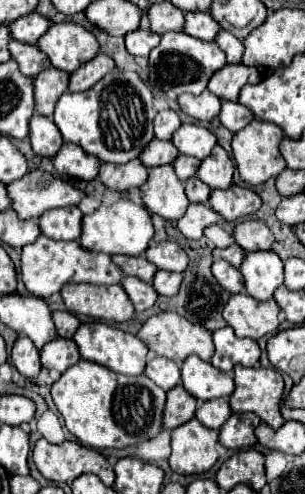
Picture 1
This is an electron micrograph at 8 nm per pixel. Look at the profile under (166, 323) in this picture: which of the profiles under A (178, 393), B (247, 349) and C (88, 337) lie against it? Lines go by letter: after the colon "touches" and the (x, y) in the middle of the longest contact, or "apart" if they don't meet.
A: apart
B: touches (213, 345)
C: touches (144, 343)

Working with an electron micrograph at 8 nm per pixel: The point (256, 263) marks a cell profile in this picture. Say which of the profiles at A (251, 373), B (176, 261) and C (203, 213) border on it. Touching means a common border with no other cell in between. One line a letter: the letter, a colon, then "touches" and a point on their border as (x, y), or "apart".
A: apart
B: apart
C: apart

